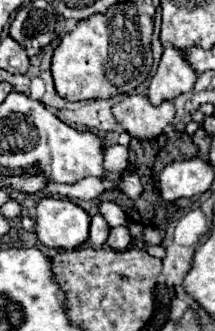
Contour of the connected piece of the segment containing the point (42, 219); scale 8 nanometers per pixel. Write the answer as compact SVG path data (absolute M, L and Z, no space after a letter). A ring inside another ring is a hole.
M44 196L36 206L36 234L48 248L74 250L88 240L90 214L70 200Z

